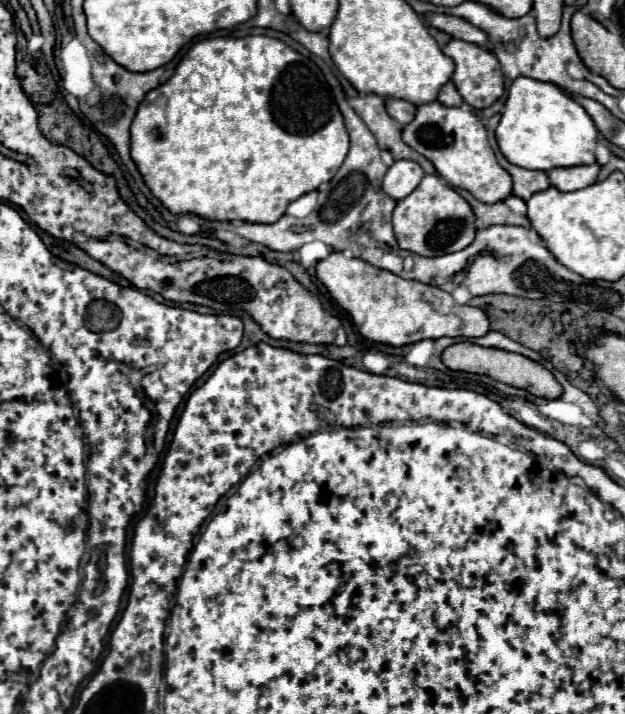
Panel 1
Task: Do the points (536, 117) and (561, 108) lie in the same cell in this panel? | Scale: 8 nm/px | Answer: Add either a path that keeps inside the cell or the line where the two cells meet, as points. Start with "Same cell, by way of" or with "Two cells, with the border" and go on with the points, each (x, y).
Same cell, by way of (549, 116)

